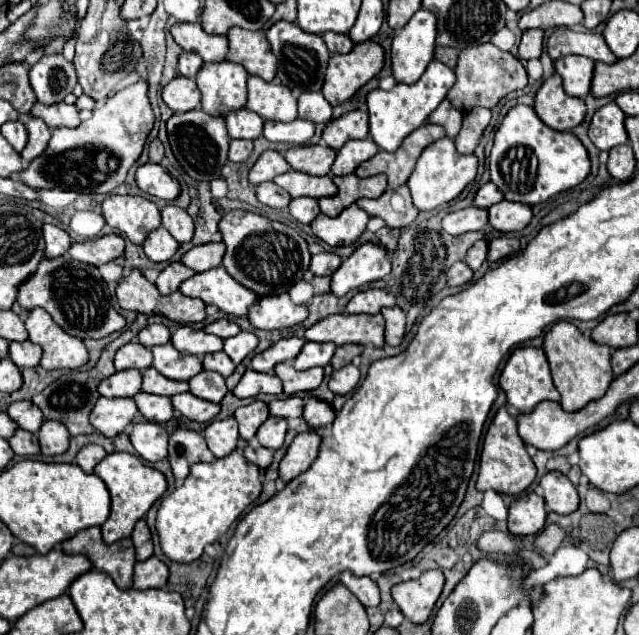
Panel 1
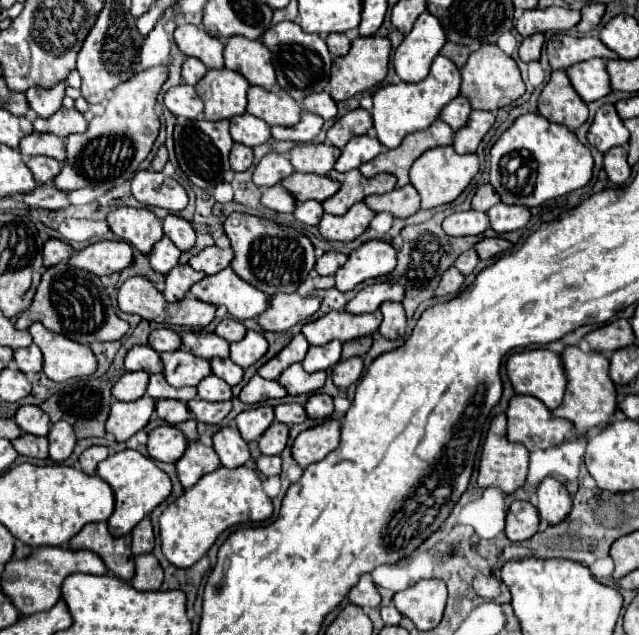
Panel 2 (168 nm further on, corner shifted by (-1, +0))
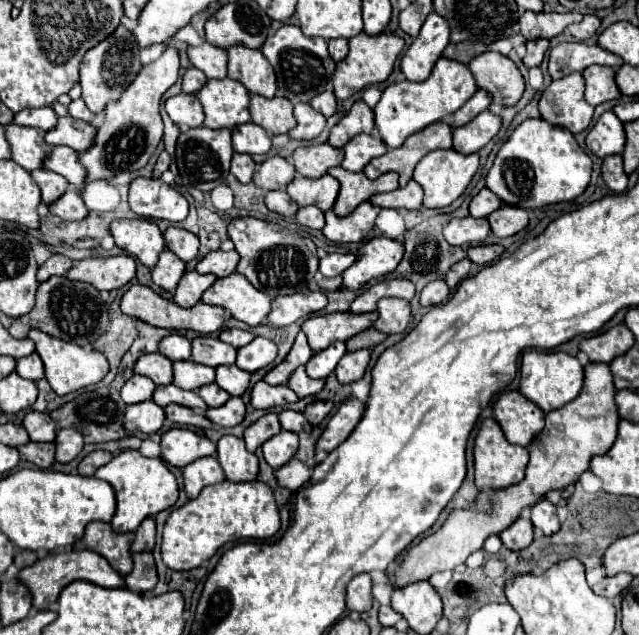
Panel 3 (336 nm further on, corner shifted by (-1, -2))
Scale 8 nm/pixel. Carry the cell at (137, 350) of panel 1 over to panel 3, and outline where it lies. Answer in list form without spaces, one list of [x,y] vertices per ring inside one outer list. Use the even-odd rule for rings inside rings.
[[[148,353],[142,355],[136,365],[134,365],[134,373],[150,377],[158,387],[160,385],[170,385],[174,375],[172,375],[172,361],[162,355],[162,353]]]

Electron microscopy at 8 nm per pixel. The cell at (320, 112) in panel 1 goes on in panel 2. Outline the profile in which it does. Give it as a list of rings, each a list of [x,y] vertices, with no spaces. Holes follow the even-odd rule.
[[[312,93],[310,97],[304,99],[304,109],[308,113],[316,113],[322,119],[334,119],[336,117],[336,103],[328,93]]]

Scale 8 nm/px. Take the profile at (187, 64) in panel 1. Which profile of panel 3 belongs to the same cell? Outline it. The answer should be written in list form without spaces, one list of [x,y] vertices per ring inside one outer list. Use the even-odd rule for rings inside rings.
[[[190,67],[190,69],[184,73],[184,77],[182,77],[182,91],[184,91],[184,93],[198,93],[198,91],[204,87],[206,81],[208,81],[208,79],[206,79],[206,75],[204,75],[200,69]]]

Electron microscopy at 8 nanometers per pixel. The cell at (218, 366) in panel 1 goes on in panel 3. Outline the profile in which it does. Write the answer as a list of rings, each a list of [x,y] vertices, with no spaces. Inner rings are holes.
[[[220,365],[216,367],[216,385],[232,397],[242,397],[250,385],[250,373],[242,371],[238,365]]]

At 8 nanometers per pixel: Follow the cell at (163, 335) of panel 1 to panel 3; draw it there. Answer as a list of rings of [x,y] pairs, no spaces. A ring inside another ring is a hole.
[[[168,335],[160,341],[158,351],[172,361],[188,361],[192,355],[192,343],[182,335]]]

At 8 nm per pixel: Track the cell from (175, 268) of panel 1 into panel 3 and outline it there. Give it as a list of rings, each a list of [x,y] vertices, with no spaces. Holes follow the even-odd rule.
[[[188,271],[178,283],[178,289],[174,291],[174,303],[180,307],[194,307],[200,301],[202,293],[214,285],[214,281],[216,281],[214,275]]]

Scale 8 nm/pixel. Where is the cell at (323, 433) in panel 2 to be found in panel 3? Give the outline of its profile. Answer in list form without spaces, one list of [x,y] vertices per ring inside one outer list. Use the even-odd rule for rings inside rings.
[[[350,397],[346,399],[340,409],[336,411],[336,415],[330,417],[328,421],[328,427],[324,429],[322,437],[318,439],[318,445],[316,449],[322,449],[322,451],[332,451],[336,449],[342,441],[348,439],[348,435],[354,431],[354,427],[358,425],[358,421],[362,419],[364,415],[364,409],[366,409],[366,403],[356,399],[356,397]]]

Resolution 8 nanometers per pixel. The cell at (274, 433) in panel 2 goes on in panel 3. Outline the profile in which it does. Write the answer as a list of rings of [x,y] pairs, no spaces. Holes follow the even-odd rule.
[[[282,429],[278,435],[274,435],[274,439],[268,439],[268,443],[264,443],[262,451],[264,451],[266,463],[272,469],[278,469],[296,455],[296,451],[298,451],[298,435]]]

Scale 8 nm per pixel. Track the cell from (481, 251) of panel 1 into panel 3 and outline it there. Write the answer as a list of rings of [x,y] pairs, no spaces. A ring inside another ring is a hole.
[[[462,259],[462,261],[458,261],[458,263],[446,273],[444,281],[448,283],[450,291],[454,291],[454,289],[458,287],[458,283],[470,273],[470,267],[472,267],[472,261],[470,261],[470,259]]]

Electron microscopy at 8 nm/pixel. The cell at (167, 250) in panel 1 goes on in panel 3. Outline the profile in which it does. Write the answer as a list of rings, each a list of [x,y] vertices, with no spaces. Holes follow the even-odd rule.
[[[164,249],[160,253],[160,261],[152,269],[152,281],[166,291],[174,291],[184,273],[186,273],[186,263],[178,259],[172,251]]]

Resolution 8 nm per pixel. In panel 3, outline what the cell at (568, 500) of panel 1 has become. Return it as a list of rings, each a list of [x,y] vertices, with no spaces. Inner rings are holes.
[[[546,497],[540,499],[540,501],[532,507],[532,517],[530,517],[530,521],[532,521],[532,525],[538,527],[544,535],[554,535],[554,533],[560,529],[556,505],[552,505]]]

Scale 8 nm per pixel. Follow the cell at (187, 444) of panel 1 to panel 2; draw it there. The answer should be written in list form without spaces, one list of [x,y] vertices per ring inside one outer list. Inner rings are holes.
[[[190,441],[184,457],[176,461],[176,471],[184,489],[192,487],[202,475],[220,467],[218,455],[212,447],[202,445],[200,441]]]

